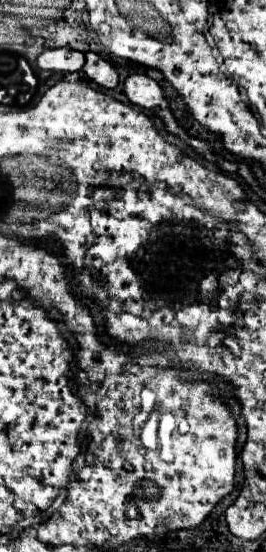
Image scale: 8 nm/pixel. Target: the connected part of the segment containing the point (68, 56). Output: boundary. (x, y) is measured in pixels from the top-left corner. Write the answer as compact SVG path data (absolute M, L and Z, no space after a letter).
M52 48L38 56L38 68L50 72L78 72L84 66L84 54L72 48Z

